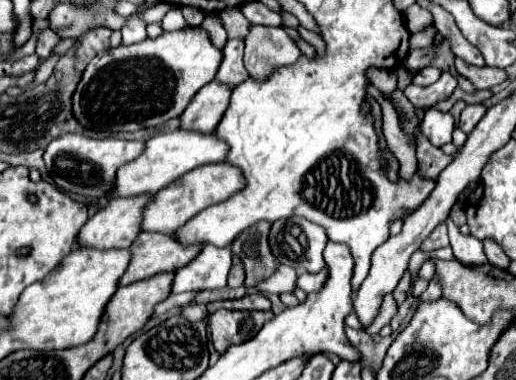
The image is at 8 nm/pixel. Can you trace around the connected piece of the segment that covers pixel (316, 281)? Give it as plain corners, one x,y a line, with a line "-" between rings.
324,267
324,269
322,269
320,273
316,273
316,275
300,273
300,275
298,275
296,285
298,285
300,289
304,289
306,293
312,293
312,291
318,291
318,289
326,283
326,279
328,279
328,269

